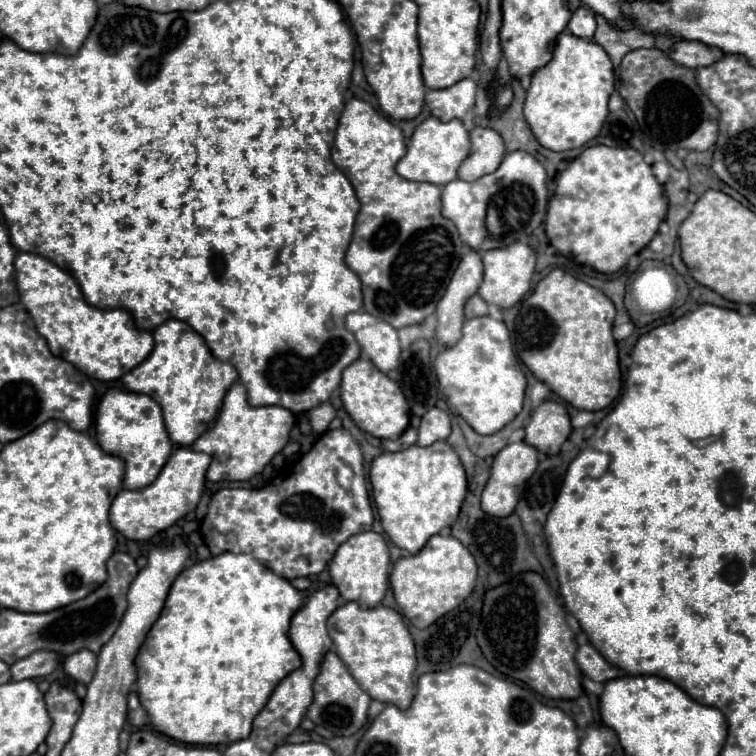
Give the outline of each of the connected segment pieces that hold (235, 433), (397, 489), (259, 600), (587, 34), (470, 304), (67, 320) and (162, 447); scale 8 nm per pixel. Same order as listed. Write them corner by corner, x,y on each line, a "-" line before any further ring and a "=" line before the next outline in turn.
234,382
224,396
222,410
212,428
208,428
196,442
192,450
212,456
212,464
206,472
206,480
250,480
258,476
264,466
286,446
290,430
294,426
294,414
282,406
260,406
254,408
246,400
246,388
240,382
=
434,442
426,448
414,444
400,452
382,452
372,460
370,484
384,532
398,548
410,554
420,552
430,536
452,526
466,496
466,474
448,442
=
222,552
182,570
136,656
138,698
152,726
184,744
218,746
248,738
248,730
252,730
252,722
272,690
292,670
300,668
300,656
288,638
292,614
300,606
302,594
250,554
=
580,6
580,8
572,14
572,20
568,22
568,30
570,30
574,36
578,36
578,38
588,38
588,40
592,40
594,30
596,30
596,20
594,20
592,10
588,10
586,6
=
478,294
470,296
464,306
464,316
474,318
474,316
486,316
486,314
488,314
488,304
=
18,252
14,268
20,300
36,322
38,332
46,338
52,354
72,362
80,372
96,380
118,380
152,352
152,334
138,328
128,310
102,310
90,306
78,282
48,258
34,252
=
112,388
100,398
94,414
98,444
104,452
122,458
126,464
124,488
138,490
140,486
148,486
148,482
160,474
160,466
164,466
168,454
172,454
172,442
164,426
160,404
146,394

